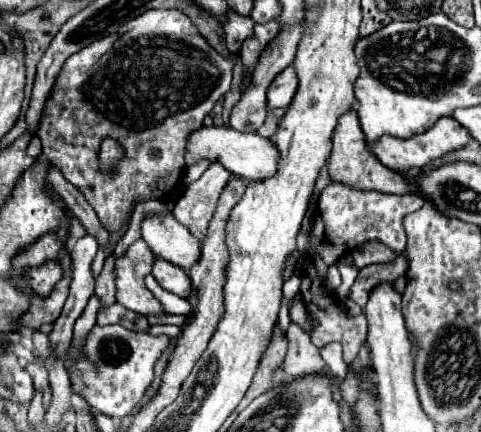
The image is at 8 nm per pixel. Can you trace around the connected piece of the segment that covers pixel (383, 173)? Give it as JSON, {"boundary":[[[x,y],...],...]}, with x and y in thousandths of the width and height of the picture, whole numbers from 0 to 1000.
{"boundary":[[[736,252],[715,262],[711,275],[703,275],[694,317],[690,317],[690,359],[682,368],[690,419],[711,419],[719,428],[736,428],[744,438],[778,438],[790,447],[815,447],[815,451],[861,451],[865,428],[852,424],[840,405],[819,400],[802,382],[794,382],[782,359],[769,350],[761,326],[753,326],[753,299],[744,299],[744,271],[736,271]]]}

